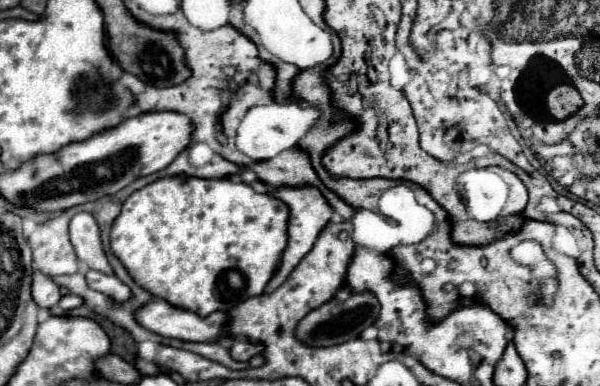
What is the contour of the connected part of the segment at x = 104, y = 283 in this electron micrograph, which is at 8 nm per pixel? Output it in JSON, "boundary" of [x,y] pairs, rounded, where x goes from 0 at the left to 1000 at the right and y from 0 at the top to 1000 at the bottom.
{"boundary":[[[145,699],[142,725],[155,751],[172,756],[172,762],[192,772],[195,782],[208,782],[218,767],[218,751],[188,710],[168,710],[162,699]]]}

